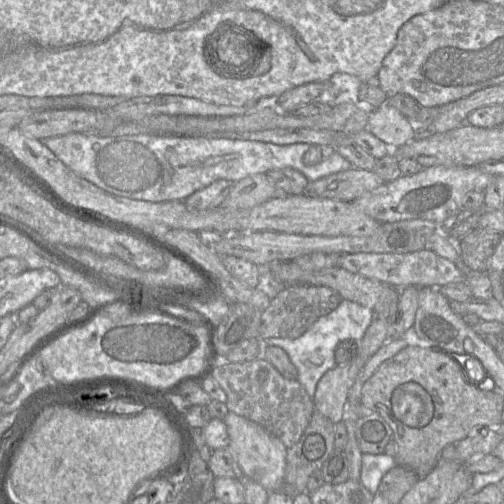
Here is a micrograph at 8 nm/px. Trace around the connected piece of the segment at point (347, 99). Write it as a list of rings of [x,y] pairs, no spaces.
[[[337,73],[329,80],[329,89],[321,93],[315,102],[321,102],[331,107],[340,104],[359,103],[358,93],[362,82],[355,76]]]

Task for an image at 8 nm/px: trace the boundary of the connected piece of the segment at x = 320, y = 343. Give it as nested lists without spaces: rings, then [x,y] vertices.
[[[343,299],[340,304],[329,314],[320,317],[300,337],[269,338],[265,340],[266,345],[278,346],[289,356],[291,362],[297,368],[297,380],[304,387],[313,400],[316,386],[320,378],[337,364],[335,362],[335,349],[345,340],[359,341],[364,336],[372,320],[373,311],[358,303]]]

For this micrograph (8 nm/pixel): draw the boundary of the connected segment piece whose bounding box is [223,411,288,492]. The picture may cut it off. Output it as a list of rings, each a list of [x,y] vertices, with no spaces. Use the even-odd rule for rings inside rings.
[[[228,411],[223,419],[229,436],[228,448],[247,479],[253,480],[268,492],[281,490],[286,468],[287,450],[283,442],[258,423]]]

